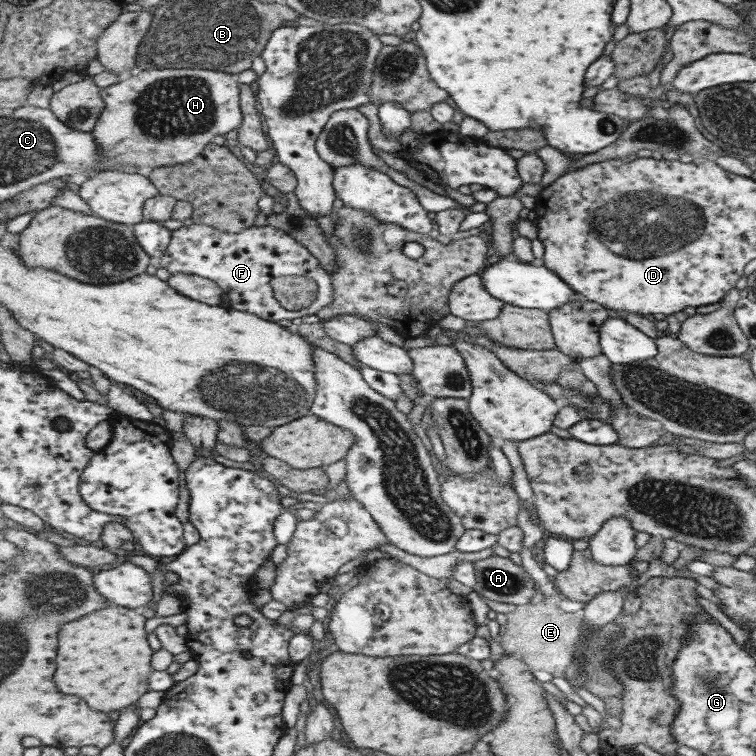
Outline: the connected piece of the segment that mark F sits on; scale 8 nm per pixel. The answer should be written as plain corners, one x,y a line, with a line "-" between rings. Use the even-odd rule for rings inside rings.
193,222
189,226
182,226
173,231
173,238
164,256
156,262
158,267
162,267
170,274
185,273
197,274
209,280
214,280
225,292
226,301
229,306
243,312
252,312
257,316
264,317
265,320
293,320
293,318
303,318
309,314
317,314
325,306
329,306
335,300
335,287
333,287
332,274
325,270
321,262
312,254
312,251
302,245
296,237
292,237
284,230
275,228
269,224
264,226
253,226
239,233
223,232
221,229
-
281,274
301,274
309,276
319,282
319,302
315,302
309,310
311,312
289,312
285,310
274,294
274,278

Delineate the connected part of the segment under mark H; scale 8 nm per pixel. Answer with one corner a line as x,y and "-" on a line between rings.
149,68
136,71
133,78
101,88
101,98
105,110
101,112
92,134
100,144
102,164
99,171
119,171
120,168
152,169
191,163
208,147
215,136
223,136
244,123
244,112
241,108
240,83
236,74
201,68

